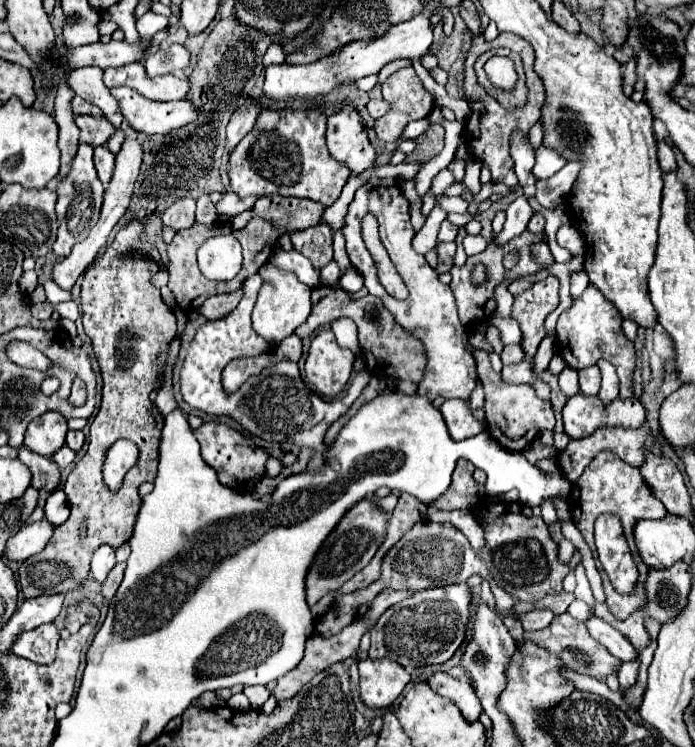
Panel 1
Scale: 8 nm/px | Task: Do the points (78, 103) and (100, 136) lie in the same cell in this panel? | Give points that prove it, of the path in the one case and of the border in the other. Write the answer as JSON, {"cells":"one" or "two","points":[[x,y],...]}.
{"cells":"two","points":[[76,116],[83,116],[83,114],[90,114],[91,116],[103,116]]}

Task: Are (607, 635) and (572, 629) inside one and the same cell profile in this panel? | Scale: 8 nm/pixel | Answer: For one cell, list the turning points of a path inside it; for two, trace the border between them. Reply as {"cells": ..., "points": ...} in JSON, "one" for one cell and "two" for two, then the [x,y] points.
{"cells":"two","points":[[585,622],[592,637],[605,646],[622,663]]}

